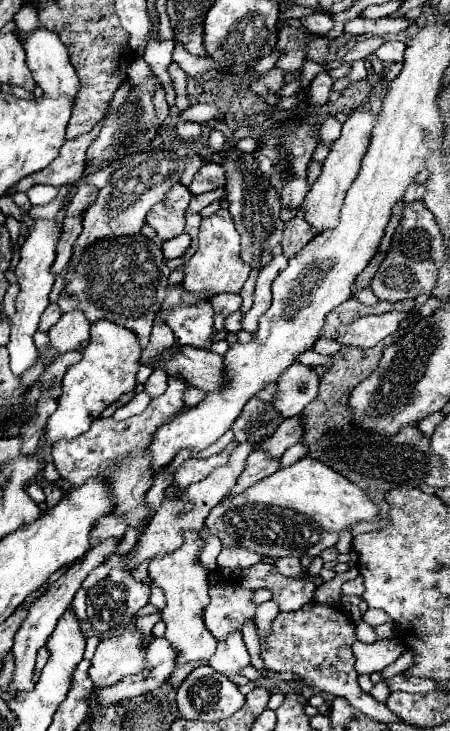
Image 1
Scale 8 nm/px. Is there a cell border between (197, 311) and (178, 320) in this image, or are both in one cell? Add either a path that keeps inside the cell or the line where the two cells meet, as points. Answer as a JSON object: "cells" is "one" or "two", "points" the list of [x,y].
{"cells":"one","points":[[179,319]]}

